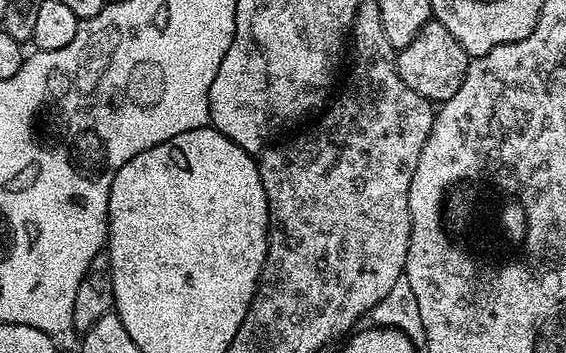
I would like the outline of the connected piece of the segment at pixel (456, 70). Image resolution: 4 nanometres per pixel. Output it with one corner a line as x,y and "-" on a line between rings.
435,20
425,24
422,32
418,32
418,36
414,36
414,40
410,40
410,44
406,44
406,48
402,48
396,55
398,76
402,76
406,85
418,92
418,96
427,98
433,104
450,100
450,96
458,92
462,80
466,80
469,61
462,44
458,44
458,40
450,36
450,31

